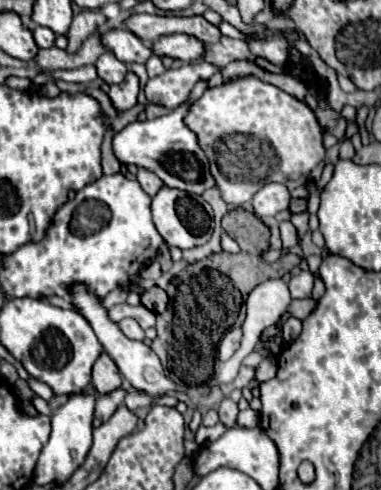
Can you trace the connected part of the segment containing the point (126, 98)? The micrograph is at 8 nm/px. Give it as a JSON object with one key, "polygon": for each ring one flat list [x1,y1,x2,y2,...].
{"polygon":[[128,70,128,74,126,74,126,78,124,78,122,84,110,86,108,96,110,96,112,104,114,104,120,112,126,112,126,110,130,110,130,108,136,104,138,92,140,92,138,76,136,76,132,70]]}

